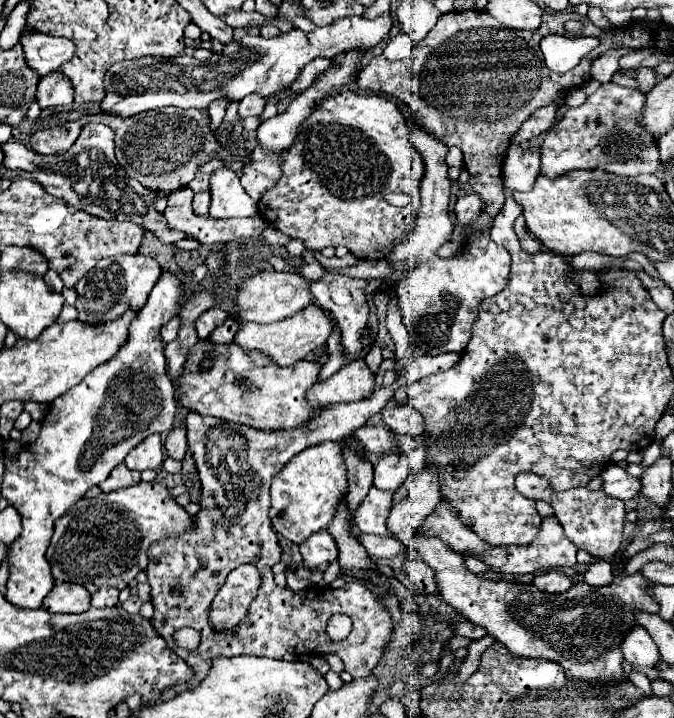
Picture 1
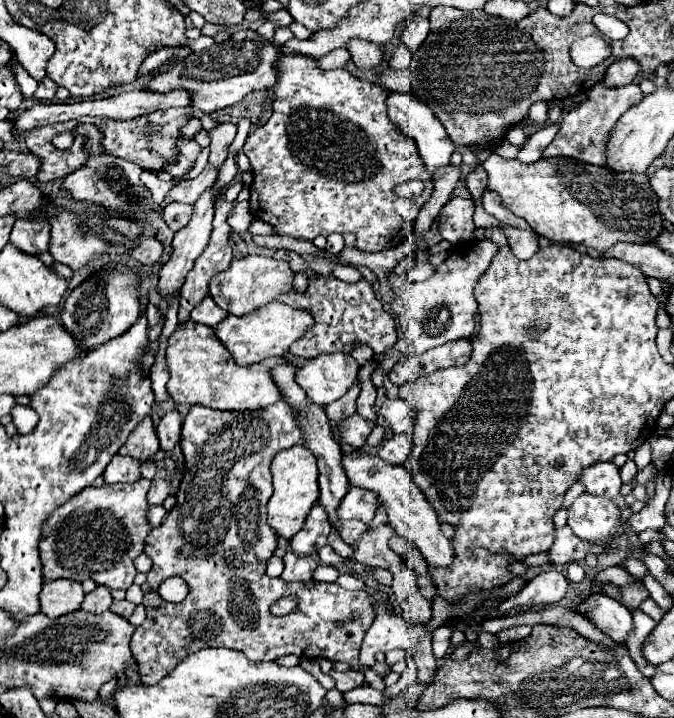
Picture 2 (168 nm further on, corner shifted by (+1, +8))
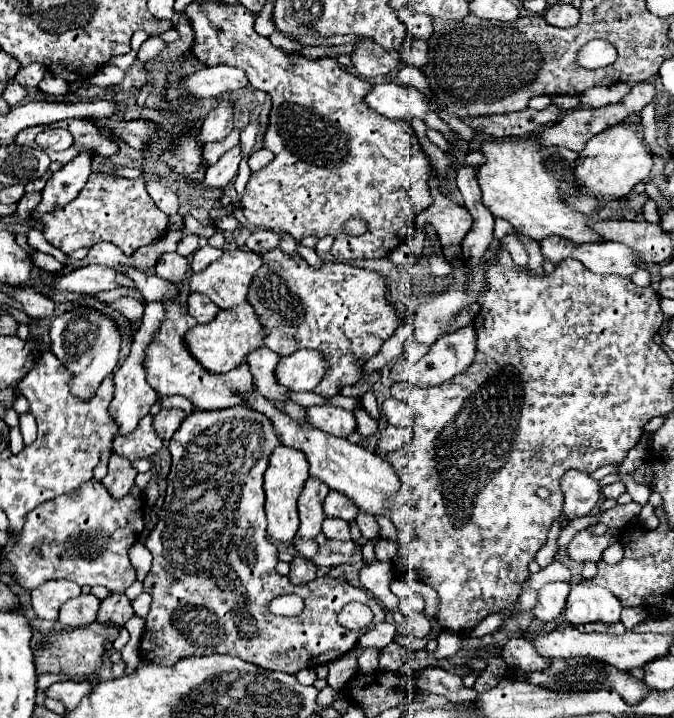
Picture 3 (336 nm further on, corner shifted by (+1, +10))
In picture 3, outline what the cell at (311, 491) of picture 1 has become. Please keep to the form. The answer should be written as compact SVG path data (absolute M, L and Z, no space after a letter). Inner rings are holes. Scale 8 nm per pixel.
M277 446L269 458L269 466L265 470L263 478L263 490L265 490L265 514L267 514L267 534L283 544L289 544L297 530L299 530L299 516L297 516L297 498L301 494L301 488L305 480L309 478L309 466L303 452Z

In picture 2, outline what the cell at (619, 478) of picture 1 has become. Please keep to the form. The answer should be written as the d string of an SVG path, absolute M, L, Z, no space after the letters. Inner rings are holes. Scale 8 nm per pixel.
M599 462L599 464L589 466L579 476L579 482L585 484L589 494L599 494L607 498L617 498L623 486L619 468L613 462Z

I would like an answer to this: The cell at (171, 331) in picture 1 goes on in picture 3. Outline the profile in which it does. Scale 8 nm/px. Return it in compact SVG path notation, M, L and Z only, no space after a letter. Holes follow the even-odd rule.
M123 296L123 298L115 300L115 302L109 302L109 306L113 310L117 310L121 316L125 316L127 320L139 322L141 316L143 316L143 304L139 300L135 300L135 298L129 298L129 296Z

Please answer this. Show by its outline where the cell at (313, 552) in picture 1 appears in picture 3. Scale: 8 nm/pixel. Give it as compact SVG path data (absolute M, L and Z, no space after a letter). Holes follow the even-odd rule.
M307 478L297 508L299 508L299 518L301 518L301 528L297 536L313 540L321 532L321 522L325 520L323 514L323 500L329 494L329 488L319 482L317 478Z

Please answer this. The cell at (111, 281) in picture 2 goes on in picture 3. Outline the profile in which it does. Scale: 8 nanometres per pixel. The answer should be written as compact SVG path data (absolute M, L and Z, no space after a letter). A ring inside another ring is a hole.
M77 308L71 312L65 312L57 316L51 324L51 352L71 370L71 394L77 398L83 398L85 402L95 396L95 390L103 382L105 376L109 376L119 360L119 346L121 346L121 334L119 328L103 314L89 310L89 308Z

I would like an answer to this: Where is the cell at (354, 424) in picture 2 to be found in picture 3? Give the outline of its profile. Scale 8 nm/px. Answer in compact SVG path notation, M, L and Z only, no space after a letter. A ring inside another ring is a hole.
M325 404L325 406L309 406L305 420L309 424L313 424L315 428L327 432L327 434L343 436L343 438L349 432L353 432L355 426L357 426L353 412L347 412L343 408L329 406L329 404Z

